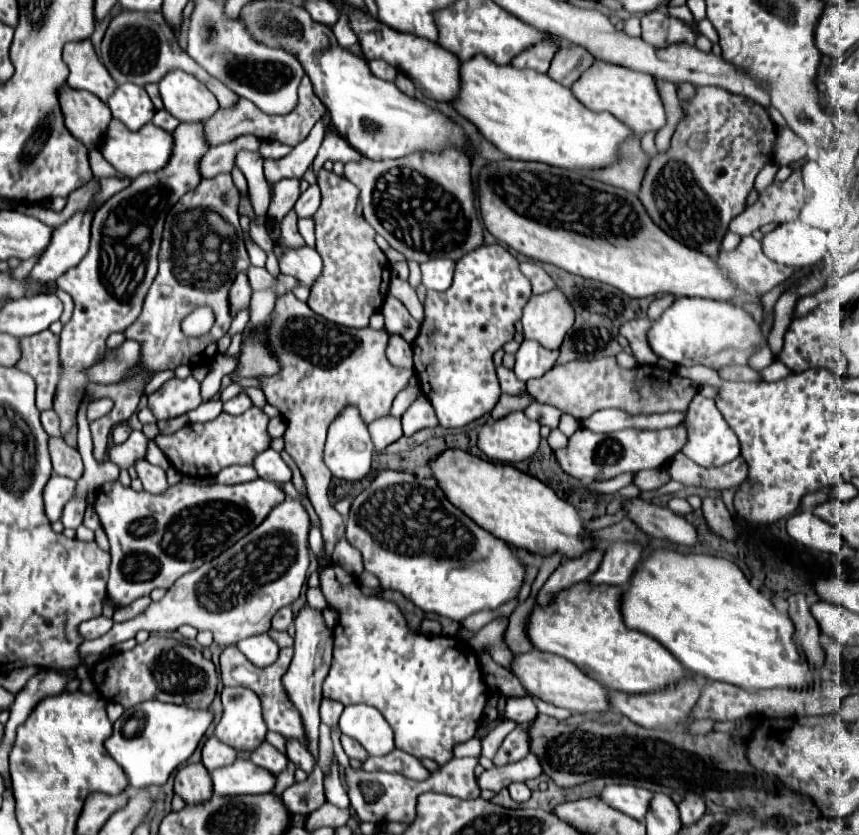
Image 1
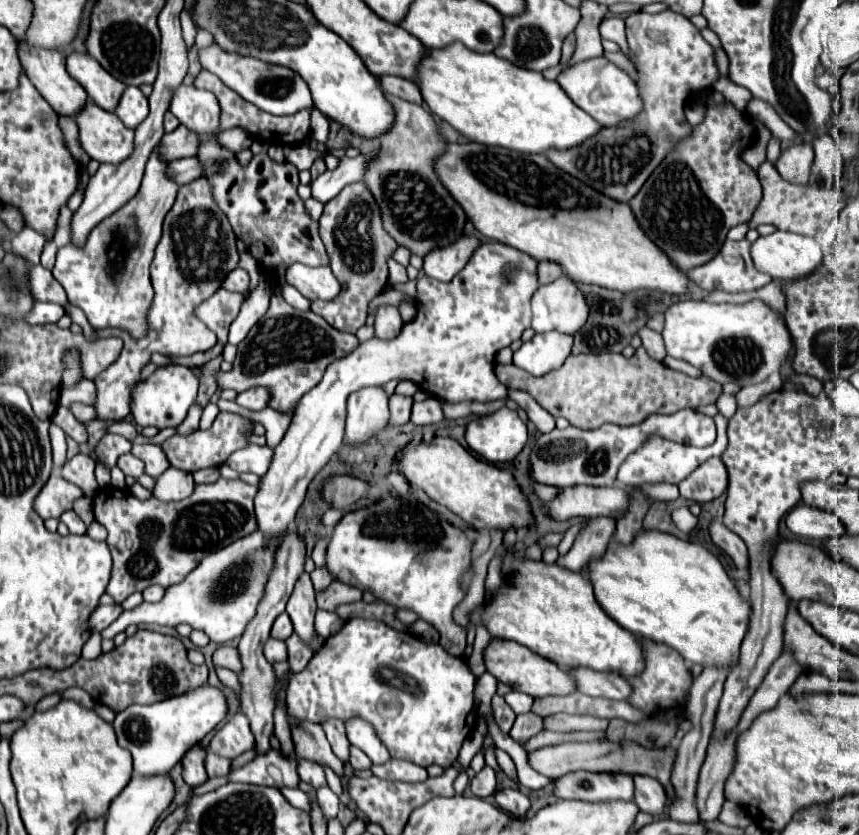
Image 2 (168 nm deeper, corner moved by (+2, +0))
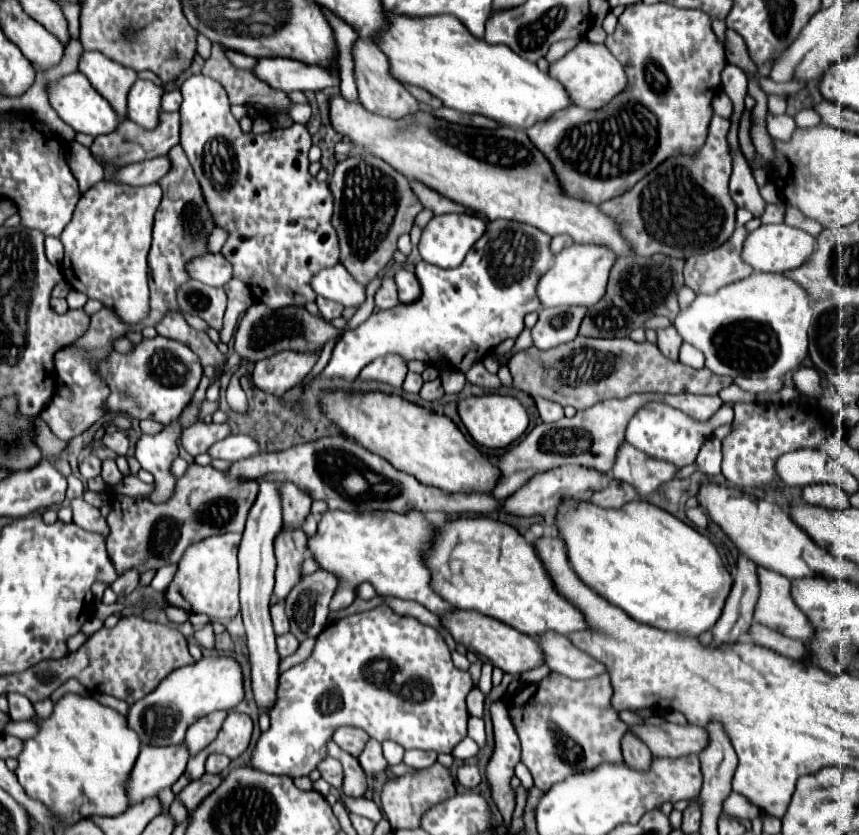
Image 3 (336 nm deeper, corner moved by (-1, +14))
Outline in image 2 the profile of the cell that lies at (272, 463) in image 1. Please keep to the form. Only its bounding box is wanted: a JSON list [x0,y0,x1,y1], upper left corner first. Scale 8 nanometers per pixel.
[225,444,273,476]

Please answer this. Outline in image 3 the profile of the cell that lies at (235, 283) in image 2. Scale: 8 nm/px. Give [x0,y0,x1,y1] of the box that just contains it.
[188,252,234,286]

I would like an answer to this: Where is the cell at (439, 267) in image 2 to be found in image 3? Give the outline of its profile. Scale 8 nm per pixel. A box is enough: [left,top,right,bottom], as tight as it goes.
[420,214,486,268]

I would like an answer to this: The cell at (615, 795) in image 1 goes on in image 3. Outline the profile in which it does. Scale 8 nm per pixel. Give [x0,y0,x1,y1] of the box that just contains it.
[508,672,626,790]

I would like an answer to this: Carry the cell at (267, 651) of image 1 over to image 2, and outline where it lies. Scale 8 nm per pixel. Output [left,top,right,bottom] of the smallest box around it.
[265,638,287,664]

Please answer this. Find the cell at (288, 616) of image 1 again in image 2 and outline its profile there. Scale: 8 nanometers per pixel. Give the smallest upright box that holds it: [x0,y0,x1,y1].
[271,614,293,640]

